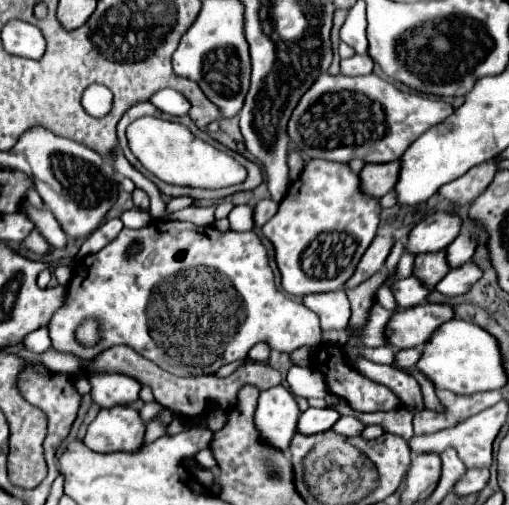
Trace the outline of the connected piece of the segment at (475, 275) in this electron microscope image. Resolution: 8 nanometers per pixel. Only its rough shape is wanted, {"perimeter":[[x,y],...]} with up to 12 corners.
{"perimeter":[[474,261],[450,269],[436,285],[444,295],[464,295],[480,277]]}

